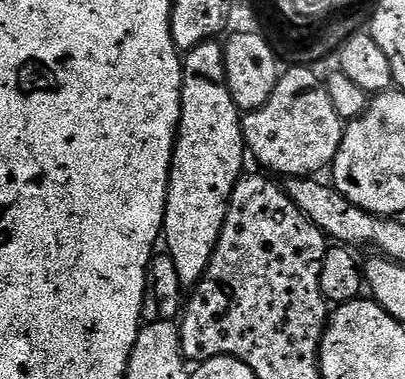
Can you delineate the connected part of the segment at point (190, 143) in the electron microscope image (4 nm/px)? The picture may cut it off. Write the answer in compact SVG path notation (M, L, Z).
M217 40L200 43L200 47L189 50L182 62L182 114L178 120L178 135L174 143L174 154L170 164L170 182L166 192L166 218L164 230L165 252L176 265L183 287L193 287L206 273L208 263L214 254L216 243L222 234L226 206L236 183L244 176L242 169L248 162L246 140L242 134L243 114L236 107L226 86L224 51Z

